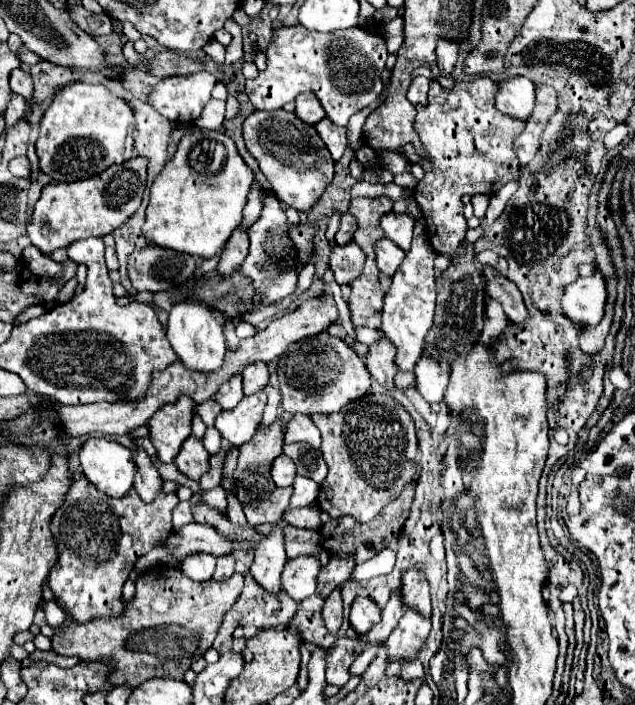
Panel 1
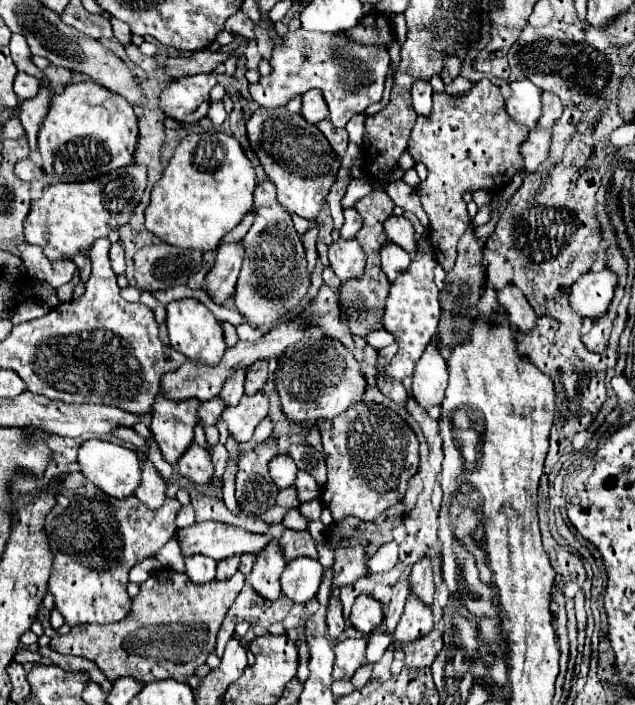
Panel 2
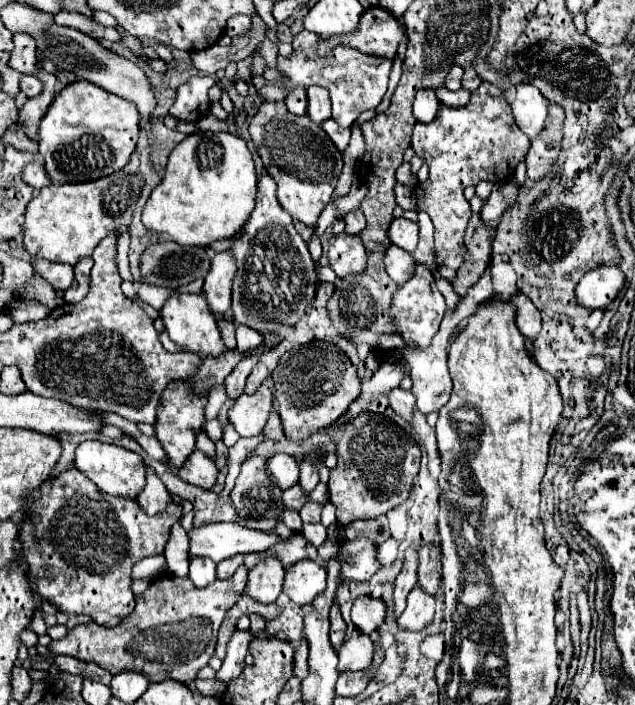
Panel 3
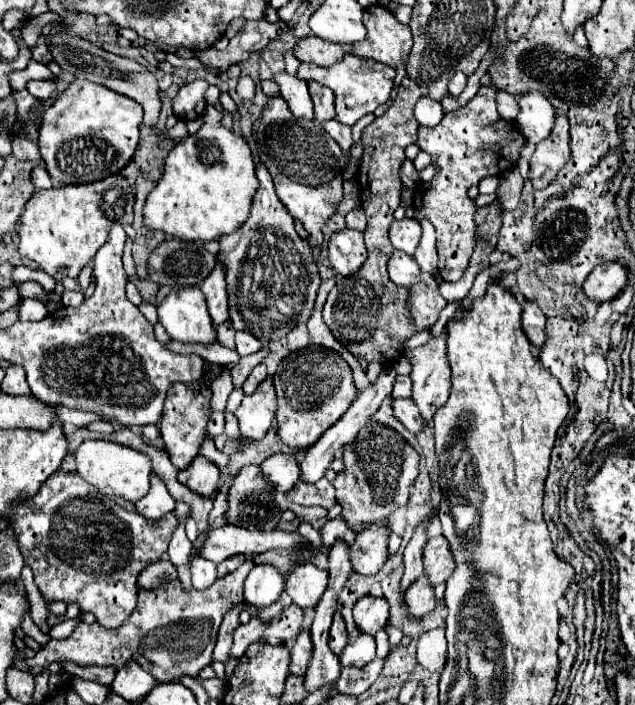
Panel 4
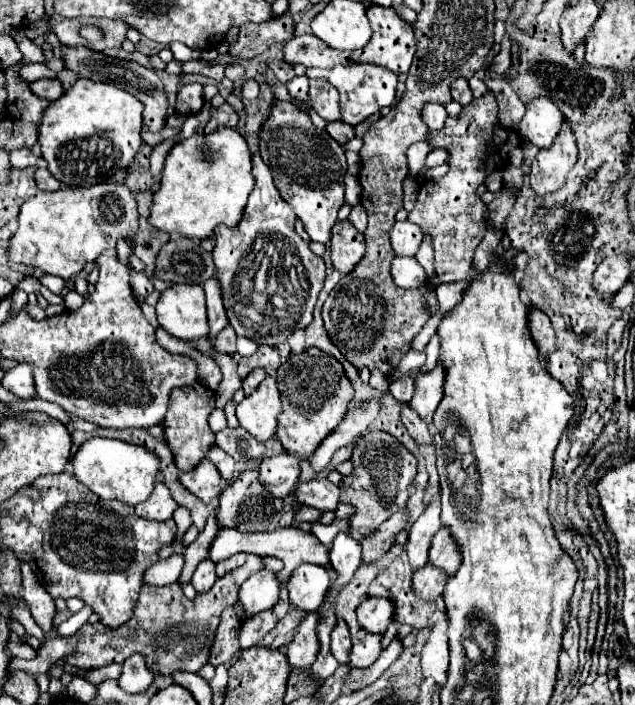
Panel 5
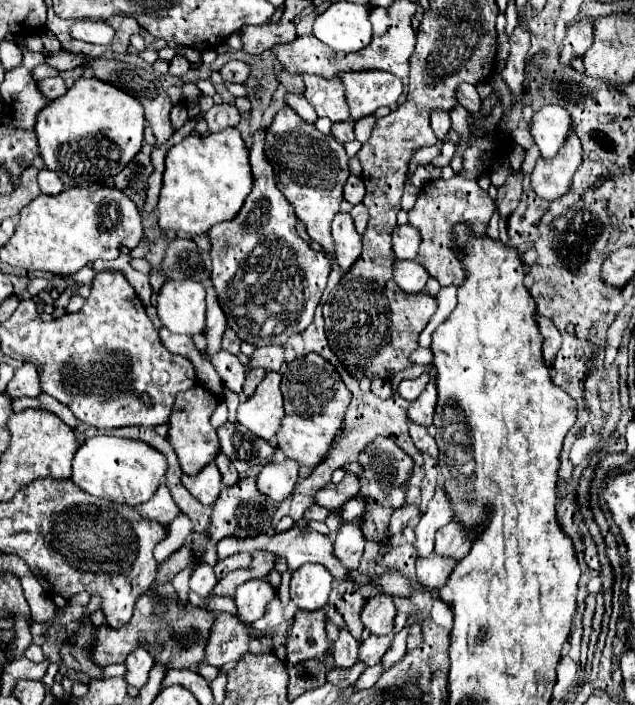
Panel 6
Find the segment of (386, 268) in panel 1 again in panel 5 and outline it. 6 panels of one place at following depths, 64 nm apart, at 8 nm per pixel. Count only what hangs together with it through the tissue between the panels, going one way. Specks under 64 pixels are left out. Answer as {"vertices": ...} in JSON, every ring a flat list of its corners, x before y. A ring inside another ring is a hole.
{"vertices":[[396,256,392,260,390,274,394,284,398,284,400,288,420,288,420,284,428,280,424,268,416,262,416,258,404,258,404,256,402,258]]}

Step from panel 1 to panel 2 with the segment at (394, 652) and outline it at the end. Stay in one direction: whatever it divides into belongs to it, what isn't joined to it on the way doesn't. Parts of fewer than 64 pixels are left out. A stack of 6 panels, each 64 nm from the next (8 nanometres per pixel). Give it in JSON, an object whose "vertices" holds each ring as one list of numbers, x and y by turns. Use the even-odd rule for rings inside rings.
{"vertices":[[408,596,404,614,392,634,394,650,400,650,400,648,404,648,404,644,426,636,432,630,432,626,434,626,432,610,424,608,424,604,420,604,420,600,416,600,416,596]]}

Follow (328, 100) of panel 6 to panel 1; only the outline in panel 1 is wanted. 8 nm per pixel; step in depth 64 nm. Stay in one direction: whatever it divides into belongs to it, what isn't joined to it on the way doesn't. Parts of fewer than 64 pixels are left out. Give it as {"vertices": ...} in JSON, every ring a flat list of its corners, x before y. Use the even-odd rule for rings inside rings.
{"vertices":[[302,92,300,96,296,96,296,110,294,114,306,122,306,124,316,124,318,120,324,118,324,108,320,108,320,102,316,100,316,96,312,96,312,92]]}

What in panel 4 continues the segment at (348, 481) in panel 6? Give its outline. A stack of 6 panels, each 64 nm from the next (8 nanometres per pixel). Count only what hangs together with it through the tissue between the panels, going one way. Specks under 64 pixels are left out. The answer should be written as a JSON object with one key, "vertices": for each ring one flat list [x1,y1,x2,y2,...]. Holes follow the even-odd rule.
{"vertices":[[326,478,318,480,312,486,304,484,302,480,298,480,298,484,288,492,288,498,294,504,300,504,300,506,322,506,326,510,336,504,334,488,332,488,332,484]]}

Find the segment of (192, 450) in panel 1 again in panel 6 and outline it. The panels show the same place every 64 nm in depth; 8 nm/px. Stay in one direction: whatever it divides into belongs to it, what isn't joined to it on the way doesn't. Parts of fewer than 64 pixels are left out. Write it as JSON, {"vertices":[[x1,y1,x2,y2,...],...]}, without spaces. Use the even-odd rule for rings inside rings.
{"vertices":[[208,464,206,468,202,468,196,476,188,476,188,474,182,474,182,484,186,486,186,490,196,498,200,500,204,506,210,506,216,502,216,496,220,494,222,490,222,484,220,484,220,472,216,468,216,464]]}

